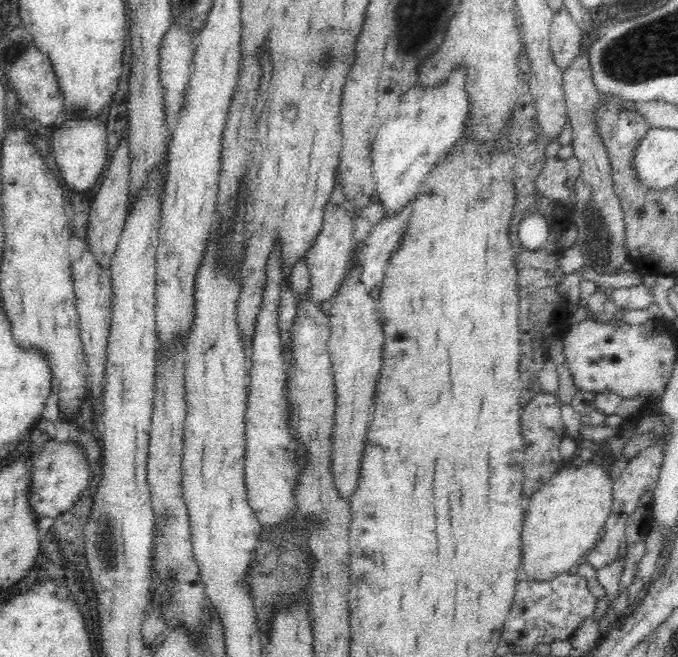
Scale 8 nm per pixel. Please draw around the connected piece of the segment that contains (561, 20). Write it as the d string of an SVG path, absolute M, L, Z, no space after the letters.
M566 6L553 13L551 20L550 49L552 57L562 73L570 66L572 59L580 52L584 34L575 20L570 17Z

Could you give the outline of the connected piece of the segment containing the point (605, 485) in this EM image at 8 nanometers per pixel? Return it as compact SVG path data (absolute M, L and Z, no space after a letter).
M604 459L599 463L585 462L575 467L567 465L555 472L550 480L530 497L529 509L524 514L522 530L522 566L519 569L519 580L548 580L553 576L566 573L578 559L592 550L598 542L598 532L604 528L612 510L613 480L610 466L613 459Z

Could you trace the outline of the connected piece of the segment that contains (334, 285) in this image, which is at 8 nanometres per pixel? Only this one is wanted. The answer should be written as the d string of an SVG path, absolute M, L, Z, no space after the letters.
M328 202L324 206L322 228L312 246L306 252L305 262L310 274L310 297L311 301L320 307L327 301L332 300L342 284L348 269L348 262L351 260L353 250L353 232L355 222L352 216L347 213L345 206L338 206Z

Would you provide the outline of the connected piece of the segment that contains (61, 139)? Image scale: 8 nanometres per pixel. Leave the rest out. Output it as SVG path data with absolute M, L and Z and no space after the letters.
M102 112L98 118L72 118L72 120L63 121L52 134L52 144L50 144L52 155L54 154L63 182L72 191L86 194L104 172L104 164L108 156L106 116L107 113Z

